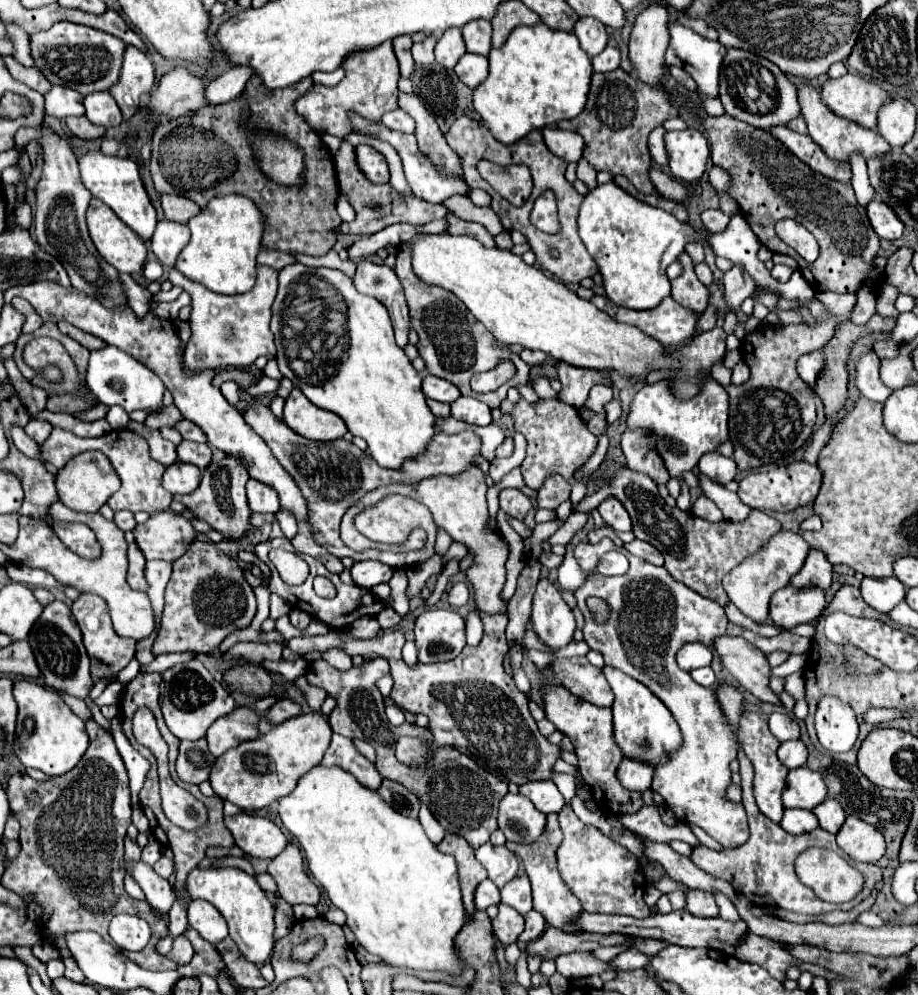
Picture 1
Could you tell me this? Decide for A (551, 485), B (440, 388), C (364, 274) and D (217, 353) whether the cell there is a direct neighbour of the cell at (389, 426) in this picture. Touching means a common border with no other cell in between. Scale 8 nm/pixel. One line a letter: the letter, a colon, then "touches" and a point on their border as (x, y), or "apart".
A: apart
B: touches (422, 388)
C: touches (385, 308)
D: touches (270, 315)

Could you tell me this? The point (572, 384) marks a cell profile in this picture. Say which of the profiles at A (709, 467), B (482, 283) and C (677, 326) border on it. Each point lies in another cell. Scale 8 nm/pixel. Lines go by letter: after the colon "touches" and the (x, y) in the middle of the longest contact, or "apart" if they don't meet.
A: apart
B: touches (582, 368)
C: apart

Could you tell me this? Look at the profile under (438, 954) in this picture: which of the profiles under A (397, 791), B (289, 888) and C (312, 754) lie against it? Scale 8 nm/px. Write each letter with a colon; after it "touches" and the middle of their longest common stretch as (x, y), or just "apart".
A: touches (394, 808)
B: touches (317, 884)
C: touches (297, 782)

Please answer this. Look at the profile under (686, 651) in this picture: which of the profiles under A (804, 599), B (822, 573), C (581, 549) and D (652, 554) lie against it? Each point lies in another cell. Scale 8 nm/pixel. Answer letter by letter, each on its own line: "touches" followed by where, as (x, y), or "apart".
A: apart
B: apart
C: touches (684, 644)
D: apart

